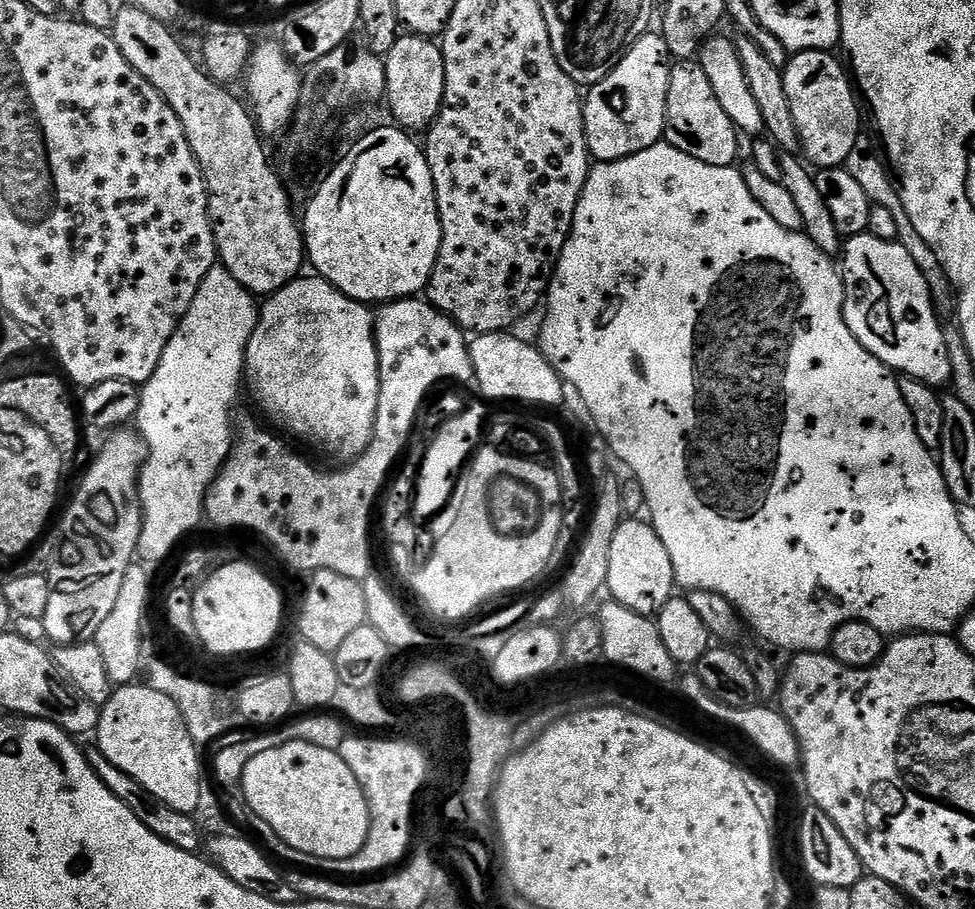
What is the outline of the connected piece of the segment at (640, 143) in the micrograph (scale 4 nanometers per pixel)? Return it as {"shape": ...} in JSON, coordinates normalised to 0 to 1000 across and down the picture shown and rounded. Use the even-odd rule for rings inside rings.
{"shape":[[[666,33],[661,36],[650,51],[630,73],[630,77],[617,90],[606,94],[598,107],[599,138],[603,153],[603,166],[611,178],[637,176],[646,169],[654,169],[667,161],[678,157],[681,149],[681,131],[683,130],[683,108],[687,99],[687,81],[689,70],[685,61],[685,52],[676,34]]]}

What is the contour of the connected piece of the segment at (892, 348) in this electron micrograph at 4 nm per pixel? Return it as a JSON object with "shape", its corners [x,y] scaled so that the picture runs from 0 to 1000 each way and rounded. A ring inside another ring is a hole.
{"shape":[[[889,257],[872,260],[865,265],[864,307],[866,309],[866,353],[883,381],[901,394],[916,410],[936,414],[957,425],[971,424],[976,417],[974,389],[968,375],[969,362],[959,348],[954,319],[946,300],[933,284],[932,276],[918,264],[906,264]]]}

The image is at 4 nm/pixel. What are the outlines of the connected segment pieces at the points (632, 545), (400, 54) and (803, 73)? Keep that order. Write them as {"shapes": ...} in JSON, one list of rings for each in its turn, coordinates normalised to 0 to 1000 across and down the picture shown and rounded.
{"shapes":[[[[661,570],[637,571],[634,583],[630,583],[630,596],[626,596],[626,627],[622,651],[631,663],[650,671],[650,675],[658,675],[666,680],[672,679],[683,667],[683,662],[690,659],[694,650],[691,636],[691,618],[687,618],[687,609],[683,601],[679,601],[679,592],[669,581],[668,575]]],[[[411,37],[404,52],[393,63],[396,77],[396,99],[398,119],[409,140],[419,146],[434,146],[443,140],[449,130],[453,108],[457,99],[457,73],[455,54],[446,43],[426,37]]],[[[849,55],[818,57],[802,77],[806,108],[810,108],[814,139],[818,139],[821,167],[824,175],[837,187],[866,183],[884,147],[882,119],[878,116],[879,102],[875,89],[867,72],[862,72],[853,61]]]]}

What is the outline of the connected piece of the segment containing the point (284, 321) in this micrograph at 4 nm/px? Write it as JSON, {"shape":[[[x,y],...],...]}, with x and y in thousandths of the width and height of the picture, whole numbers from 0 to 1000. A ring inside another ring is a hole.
{"shape":[[[323,301],[309,303],[299,308],[292,317],[287,317],[280,321],[278,326],[270,331],[266,340],[263,358],[258,364],[256,376],[250,382],[250,414],[252,422],[258,426],[258,436],[296,475],[299,480],[305,480],[308,484],[313,484],[320,493],[325,493],[328,497],[333,497],[336,502],[342,502],[349,508],[360,508],[368,504],[375,495],[375,491],[382,485],[384,477],[384,464],[386,463],[386,452],[388,451],[388,429],[390,428],[390,404],[388,403],[388,381],[386,380],[386,358],[383,344],[378,336],[369,334],[365,330],[359,329],[355,323],[351,323],[342,315],[337,308],[331,308]]]}

